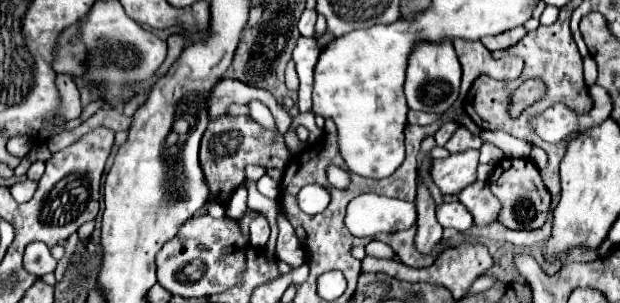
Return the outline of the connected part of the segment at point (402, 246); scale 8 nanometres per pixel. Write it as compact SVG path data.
M412 226L405 231L398 231L396 233L380 233L378 239L382 239L384 243L388 243L402 259L402 263L410 265L410 267L428 267L436 257L438 257L438 247L436 251L432 251L428 257L420 255L414 249L414 239L416 235L416 226Z

